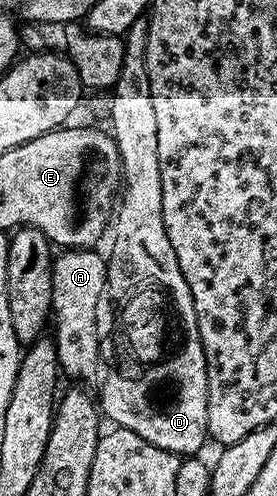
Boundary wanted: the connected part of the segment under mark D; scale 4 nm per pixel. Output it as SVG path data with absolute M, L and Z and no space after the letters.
M145 18L137 19L124 36L124 65L120 65L120 77L116 77L112 90L109 92L110 113L108 130L118 142L118 152L122 162L122 177L120 180L120 198L116 203L116 214L112 219L112 235L114 231L114 248L108 251L109 259L122 259L126 267L142 267L142 271L158 275L162 283L170 283L174 287L178 306L185 315L186 327L189 328L189 342L186 343L185 355L175 359L170 367L158 367L158 371L150 371L150 375L134 375L125 379L122 375L114 375L102 383L102 399L100 395L100 411L103 416L111 419L111 424L134 431L144 441L156 445L160 449L170 451L179 457L194 457L199 454L205 443L208 443L206 426L208 425L208 373L206 358L200 341L200 333L196 325L196 309L192 301L192 293L188 289L188 281L184 281L184 273L180 273L180 265L176 261L176 253L172 249L172 241L168 241L168 233L164 229L162 216L162 186L160 185L160 157L156 141L156 113L152 106L152 85L148 81L148 22Z

